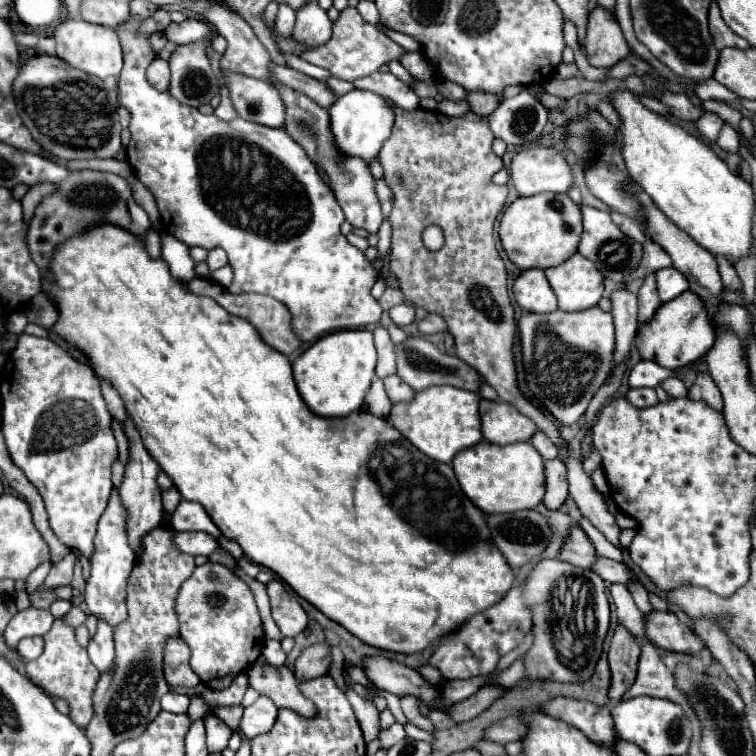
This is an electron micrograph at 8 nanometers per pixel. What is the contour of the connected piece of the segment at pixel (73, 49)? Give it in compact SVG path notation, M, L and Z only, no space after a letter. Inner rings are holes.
M67 20L67 22L61 22L55 28L55 42L57 42L55 54L77 70L93 74L101 80L121 74L123 52L121 52L119 38L111 28L89 24L89 22L83 22L83 20Z

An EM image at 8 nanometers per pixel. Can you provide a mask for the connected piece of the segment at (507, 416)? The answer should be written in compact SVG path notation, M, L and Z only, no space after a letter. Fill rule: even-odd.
M485 400L479 402L481 414L481 430L483 438L491 444L513 444L513 442L527 442L535 432L537 426L531 418L521 414L515 406L501 400Z

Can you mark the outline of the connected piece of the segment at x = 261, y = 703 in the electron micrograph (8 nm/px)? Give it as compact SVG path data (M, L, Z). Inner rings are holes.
M259 696L253 706L245 708L239 728L247 738L267 734L273 728L273 722L277 720L277 714L279 714L279 708L271 702L271 698Z

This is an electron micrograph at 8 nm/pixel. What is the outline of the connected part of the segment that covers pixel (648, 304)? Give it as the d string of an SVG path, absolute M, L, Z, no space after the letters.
M649 274L647 278L645 278L645 282L643 282L643 286L639 288L639 314L637 314L637 324L639 326L643 326L643 324L647 324L651 318L653 318L653 314L657 312L657 308L659 308L659 296L657 296L657 286L655 286L655 276L653 274Z

